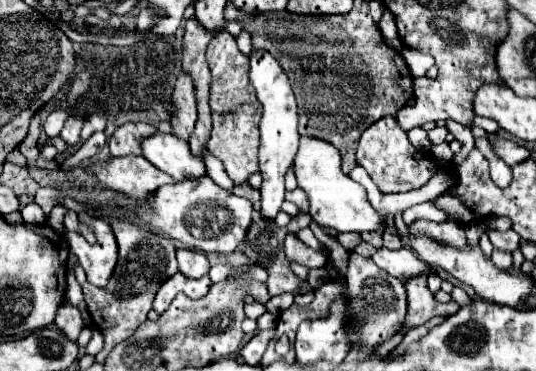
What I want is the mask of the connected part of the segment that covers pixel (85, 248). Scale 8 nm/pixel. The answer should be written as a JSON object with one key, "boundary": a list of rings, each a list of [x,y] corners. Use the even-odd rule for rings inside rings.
{"boundary":[[[85,218],[97,236],[95,244],[89,244],[81,234],[67,232],[65,238],[71,246],[71,252],[79,258],[79,264],[83,266],[87,280],[93,286],[105,286],[115,264],[117,264],[117,242],[113,238],[111,226],[101,218]]]}

